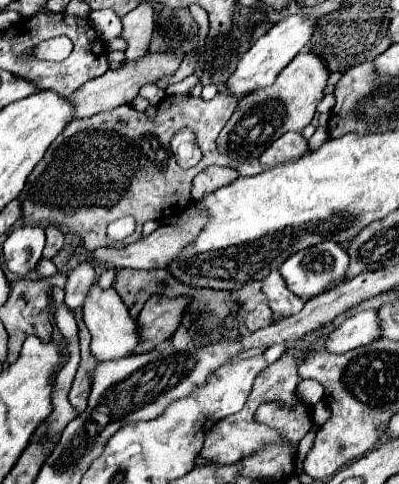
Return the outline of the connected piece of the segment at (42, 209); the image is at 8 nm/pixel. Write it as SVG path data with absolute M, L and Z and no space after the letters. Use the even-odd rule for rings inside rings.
M217 93L211 101L203 101L201 97L191 95L167 95L159 105L155 119L149 119L145 113L135 111L131 105L119 105L113 111L99 113L89 119L77 119L59 133L59 137L51 143L51 149L43 155L39 165L31 171L31 177L27 177L27 191L21 193L21 215L25 225L61 225L67 227L67 231L79 239L81 247L87 251L93 251L97 247L111 245L107 239L107 225L119 217L133 215L137 219L135 233L125 239L125 243L135 243L143 237L143 223L147 219L169 219L181 215L191 205L191 181L197 173L207 169L209 165L225 165L239 169L241 175L257 175L265 167L255 161L243 161L237 163L225 155L221 155L215 147L215 139L219 131L227 125L233 111L237 107L235 97L225 97L223 93ZM183 127L193 129L197 137L197 145L201 145L203 159L195 165L195 169L181 169L177 167L177 161L171 153L171 137L181 131Z

